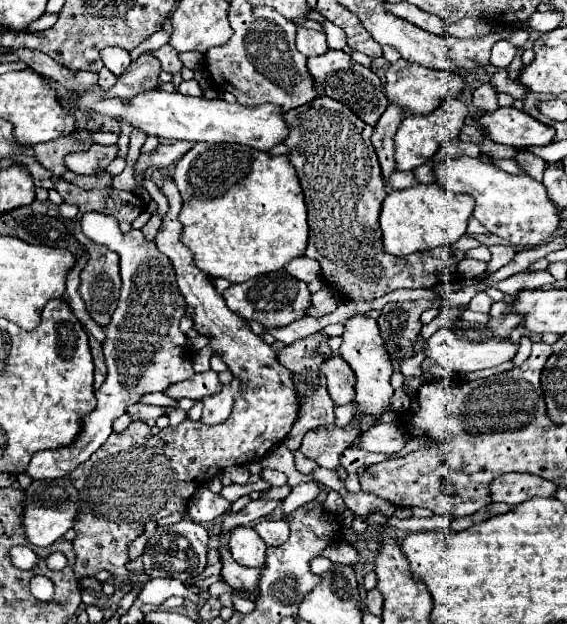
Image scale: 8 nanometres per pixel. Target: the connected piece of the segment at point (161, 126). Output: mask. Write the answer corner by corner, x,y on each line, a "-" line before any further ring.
94,87
92,91
84,93
84,95
74,95
74,105
78,109
88,109
94,113
102,113
108,117
122,117
122,121
126,121
132,127
142,129
148,135
156,135
162,139
176,139
176,141
204,141
204,143
240,143
240,145
248,145
252,149
260,149
260,151
270,151
274,145
282,143
288,137
288,125
284,121
284,109
278,105
256,105
256,107
244,107
238,103
226,103
224,99
204,99
204,97
186,97
182,93
166,93
160,89
148,91
148,93
140,93
138,97
134,97
130,101
130,105
124,105
122,101
116,99
104,99
104,89

